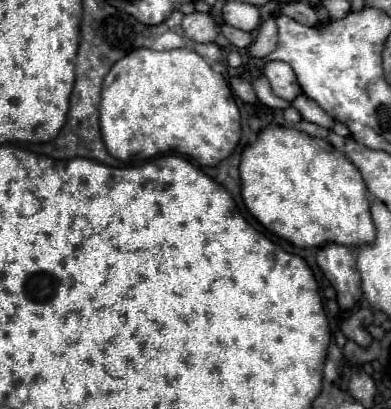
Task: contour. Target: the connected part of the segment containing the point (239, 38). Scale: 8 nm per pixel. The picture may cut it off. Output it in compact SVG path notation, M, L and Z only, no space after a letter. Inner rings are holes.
M221 23L219 27L221 27L221 33L223 33L235 47L249 47L249 45L251 45L251 35L249 35L247 31L229 27L227 23Z

